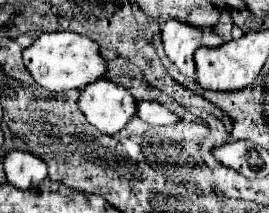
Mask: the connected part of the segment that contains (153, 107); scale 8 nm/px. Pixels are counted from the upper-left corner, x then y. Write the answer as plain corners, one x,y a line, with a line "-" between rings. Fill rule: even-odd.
136,101
136,115
150,125
172,125
180,121
178,115
170,113
164,105
156,101

